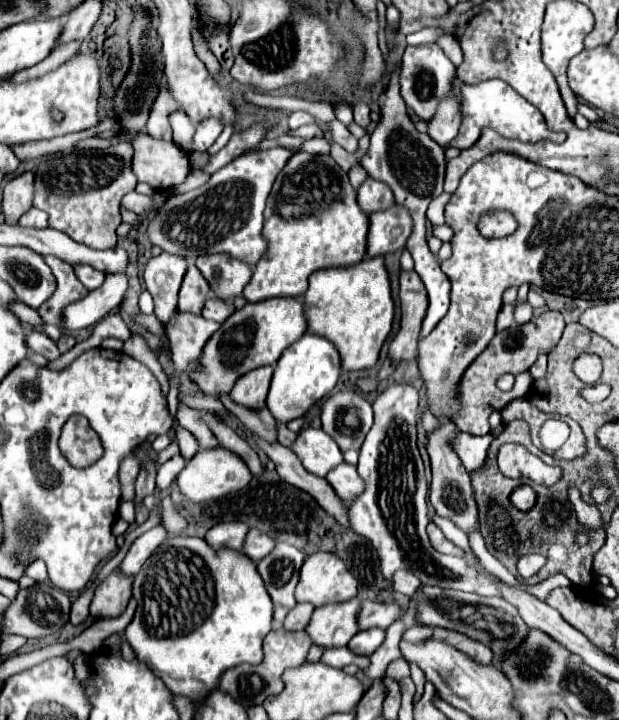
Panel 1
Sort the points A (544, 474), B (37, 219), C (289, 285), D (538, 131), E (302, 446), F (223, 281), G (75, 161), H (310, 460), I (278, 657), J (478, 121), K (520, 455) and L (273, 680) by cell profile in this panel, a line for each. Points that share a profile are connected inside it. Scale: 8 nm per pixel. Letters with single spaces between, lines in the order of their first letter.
A K
B
C
D J
E H
F
G
I L

